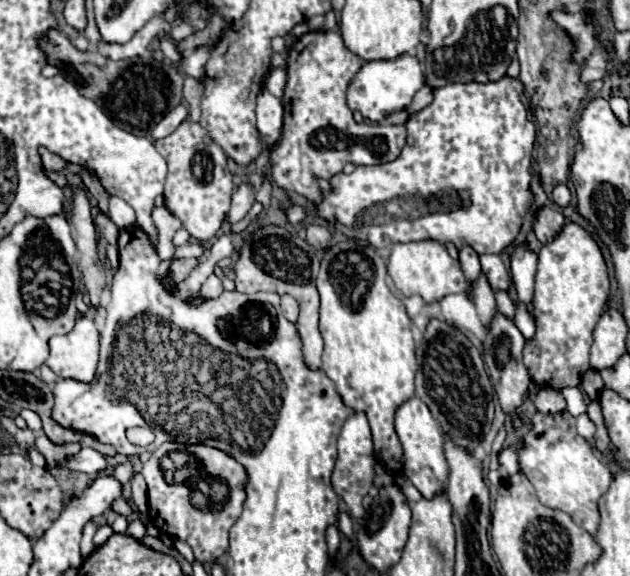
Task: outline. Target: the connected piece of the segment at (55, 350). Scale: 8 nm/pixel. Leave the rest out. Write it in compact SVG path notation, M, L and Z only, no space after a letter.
M86 316L76 320L72 332L54 336L50 340L50 358L46 364L60 378L72 378L78 382L92 382L98 366L100 334L94 322Z

